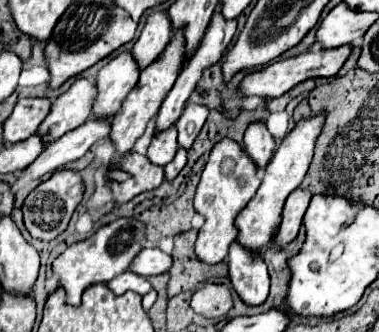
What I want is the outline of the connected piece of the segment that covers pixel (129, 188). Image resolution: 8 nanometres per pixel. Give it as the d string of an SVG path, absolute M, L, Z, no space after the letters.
M136 151L128 153L128 157L120 157L120 171L128 173L126 181L106 183L116 203L126 203L138 193L154 189L164 181L164 169L158 165L152 165L146 155L140 155Z

